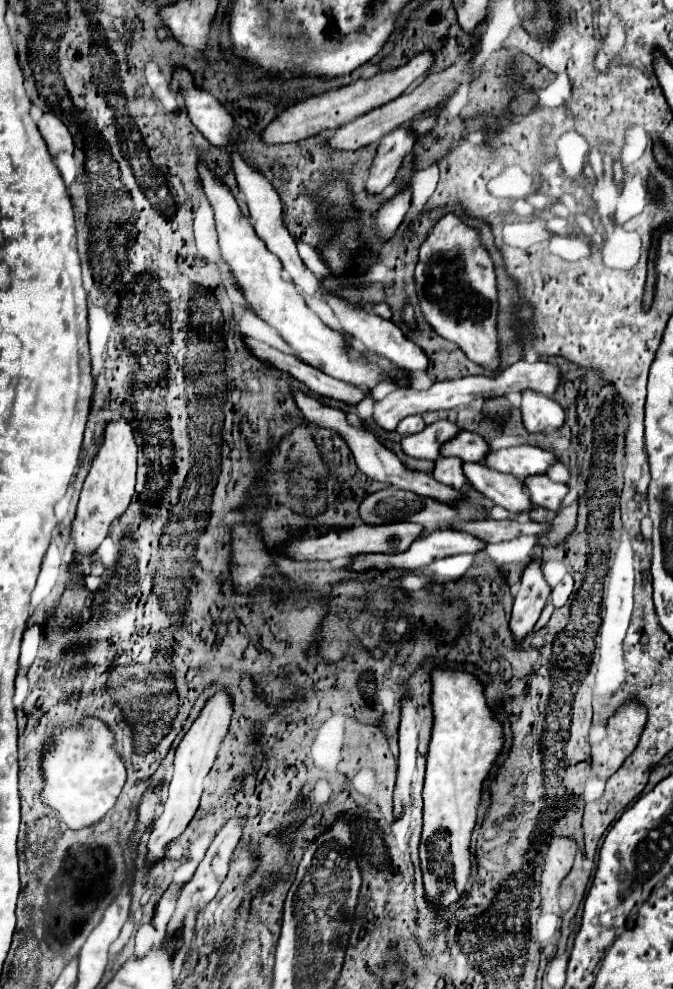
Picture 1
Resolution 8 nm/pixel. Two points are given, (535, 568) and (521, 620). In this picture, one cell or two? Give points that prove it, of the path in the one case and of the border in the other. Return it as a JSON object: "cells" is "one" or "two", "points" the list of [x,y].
{"cells":"one","points":[[536,587]]}

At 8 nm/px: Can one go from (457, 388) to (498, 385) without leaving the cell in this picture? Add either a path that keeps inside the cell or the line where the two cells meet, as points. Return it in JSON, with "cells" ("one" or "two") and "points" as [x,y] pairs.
{"cells":"one","points":[[477,385]]}

